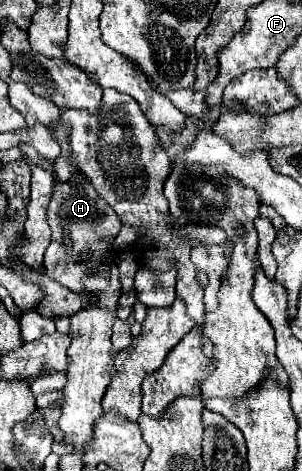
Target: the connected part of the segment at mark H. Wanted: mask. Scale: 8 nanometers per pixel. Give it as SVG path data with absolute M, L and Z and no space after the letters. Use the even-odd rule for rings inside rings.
M76 178L72 182L54 182L50 204L46 208L48 224L52 228L52 242L44 254L44 270L50 278L62 282L62 286L70 290L82 290L82 276L86 274L102 274L108 276L110 268L116 264L114 256L114 240L120 232L120 218L114 214L110 204L96 194L92 182L86 178ZM62 238L72 240L70 246L64 244Z

